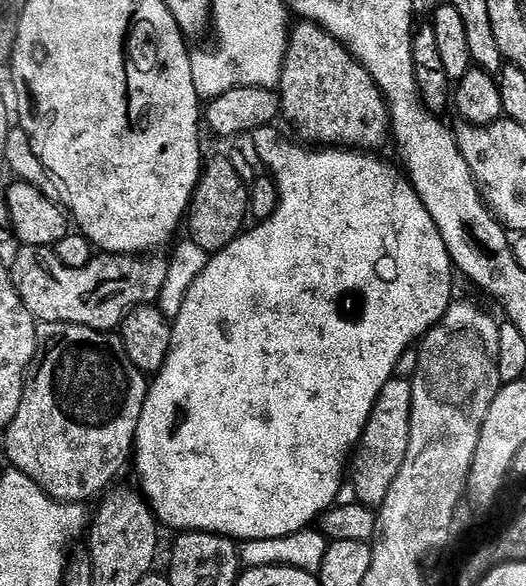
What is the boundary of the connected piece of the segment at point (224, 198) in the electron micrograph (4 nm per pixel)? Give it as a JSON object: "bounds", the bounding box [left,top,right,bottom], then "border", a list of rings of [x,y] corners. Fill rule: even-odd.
{"bounds":[185,155,249,253],"border":[[[215,155],[204,162],[199,173],[199,184],[195,187],[195,194],[192,195],[189,210],[185,215],[185,227],[191,230],[191,239],[196,248],[205,250],[208,253],[224,251],[231,243],[234,243],[240,235],[244,234],[243,222],[249,219],[249,187],[243,184],[239,171],[223,155]]]}

